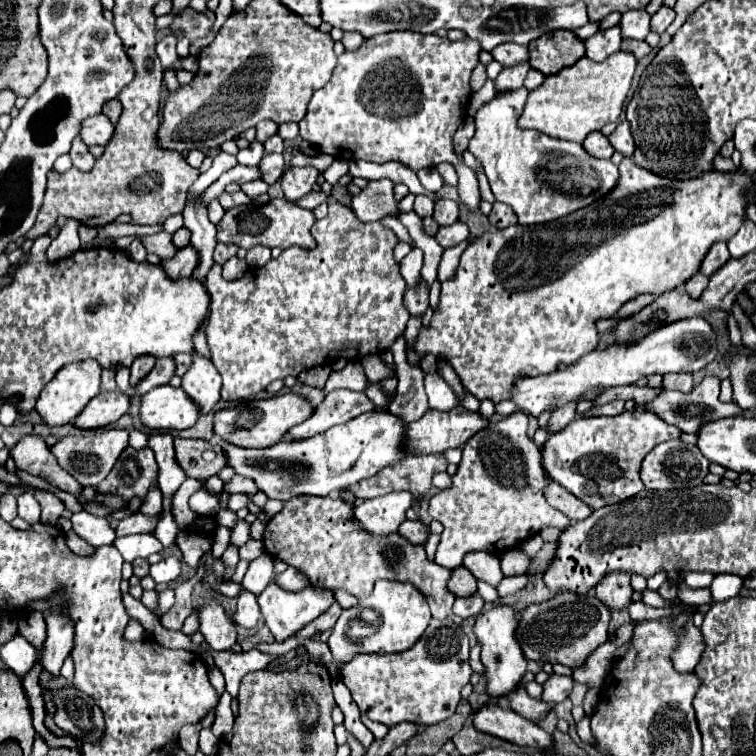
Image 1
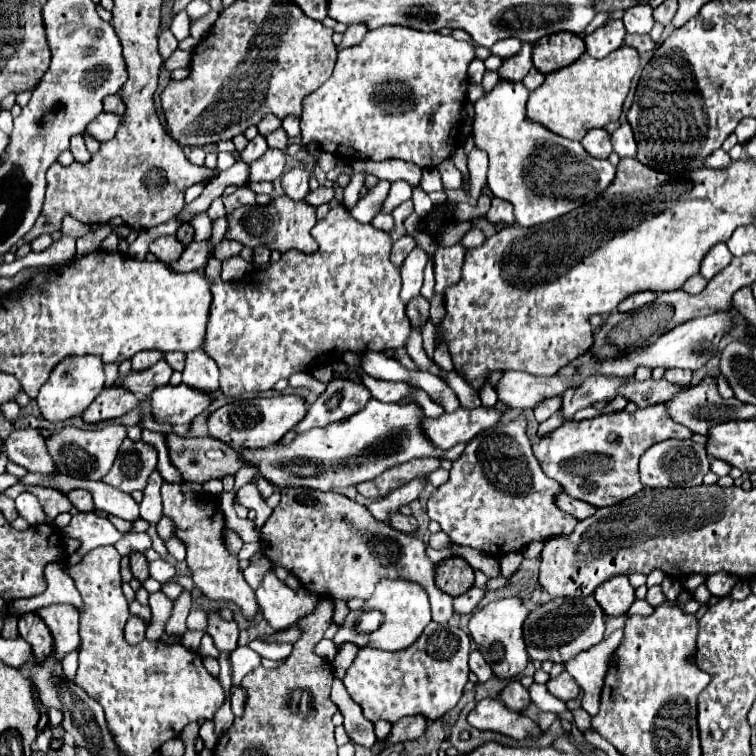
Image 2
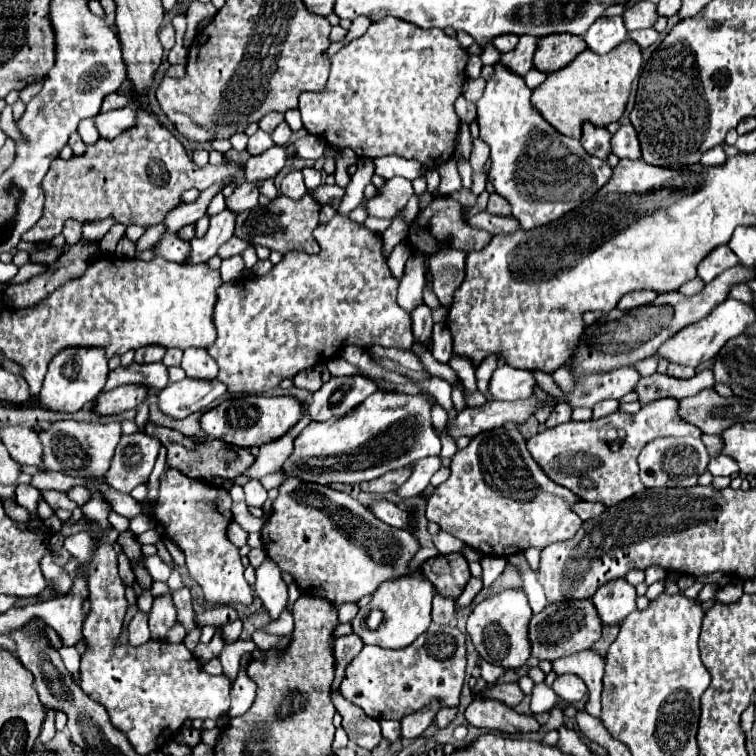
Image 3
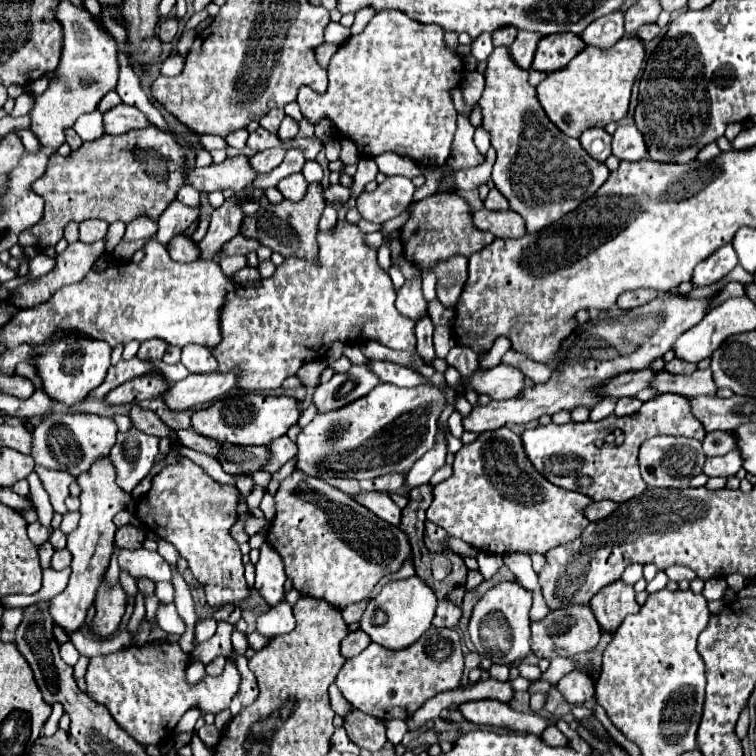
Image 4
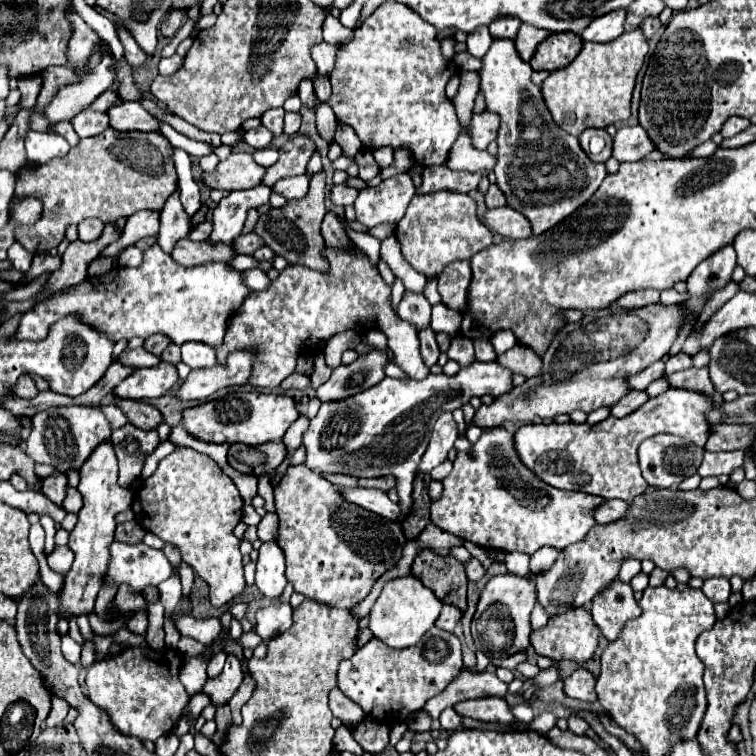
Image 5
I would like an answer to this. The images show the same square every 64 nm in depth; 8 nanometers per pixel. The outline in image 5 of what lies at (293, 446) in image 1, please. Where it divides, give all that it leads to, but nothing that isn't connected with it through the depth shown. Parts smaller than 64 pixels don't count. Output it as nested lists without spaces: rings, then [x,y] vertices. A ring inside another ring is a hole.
[[[474,362],[462,368],[456,376],[430,374],[424,380],[394,380],[384,378],[374,388],[352,396],[350,400],[322,404],[318,414],[310,420],[302,436],[306,448],[304,466],[318,474],[348,474],[356,478],[396,476],[400,496],[400,522],[412,508],[412,482],[416,466],[430,442],[430,428],[444,410],[462,408],[472,396],[490,394],[504,396],[514,388],[512,370],[498,362]]]

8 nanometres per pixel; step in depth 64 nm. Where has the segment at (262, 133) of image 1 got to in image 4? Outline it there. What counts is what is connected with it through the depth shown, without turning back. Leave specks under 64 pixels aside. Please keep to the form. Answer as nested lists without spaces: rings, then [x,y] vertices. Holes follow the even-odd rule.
[[[274,108],[274,110],[270,110],[270,112],[260,120],[260,126],[262,126],[262,128],[266,128],[268,132],[276,132],[282,120],[284,120],[284,110]]]

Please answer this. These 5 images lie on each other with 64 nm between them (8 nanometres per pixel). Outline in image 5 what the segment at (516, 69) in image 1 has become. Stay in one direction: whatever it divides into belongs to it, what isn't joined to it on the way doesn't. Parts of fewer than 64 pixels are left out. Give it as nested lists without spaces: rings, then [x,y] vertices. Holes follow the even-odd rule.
[[[522,24],[520,30],[518,30],[518,36],[514,40],[514,46],[518,48],[518,56],[522,56],[522,60],[530,62],[532,54],[534,54],[534,48],[548,36],[546,30],[540,30],[540,28],[534,28],[530,24]]]

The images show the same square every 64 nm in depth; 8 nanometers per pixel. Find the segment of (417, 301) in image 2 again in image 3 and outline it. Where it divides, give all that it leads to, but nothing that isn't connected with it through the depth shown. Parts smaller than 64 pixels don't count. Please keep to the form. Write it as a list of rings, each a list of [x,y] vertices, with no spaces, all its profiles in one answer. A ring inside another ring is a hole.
[[[420,304],[412,310],[410,314],[412,318],[412,330],[414,330],[414,338],[422,344],[426,344],[426,340],[432,336],[432,310],[426,304]]]

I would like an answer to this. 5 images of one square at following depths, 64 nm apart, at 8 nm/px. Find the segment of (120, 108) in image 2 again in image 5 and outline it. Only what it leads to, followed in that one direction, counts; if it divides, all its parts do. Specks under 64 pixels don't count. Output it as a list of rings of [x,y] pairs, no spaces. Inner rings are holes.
[[[108,90],[106,94],[102,94],[94,104],[92,104],[92,110],[98,110],[98,112],[106,112],[114,102],[118,100],[118,94],[114,90]]]

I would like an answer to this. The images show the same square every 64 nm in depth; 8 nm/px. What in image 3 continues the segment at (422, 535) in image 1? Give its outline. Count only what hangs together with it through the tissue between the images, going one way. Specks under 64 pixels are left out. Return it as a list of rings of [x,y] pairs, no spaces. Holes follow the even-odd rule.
[[[376,500],[370,504],[370,510],[374,512],[376,518],[380,518],[382,522],[394,526],[394,528],[406,528],[408,526],[408,512],[400,510],[396,504],[388,502],[388,500]]]

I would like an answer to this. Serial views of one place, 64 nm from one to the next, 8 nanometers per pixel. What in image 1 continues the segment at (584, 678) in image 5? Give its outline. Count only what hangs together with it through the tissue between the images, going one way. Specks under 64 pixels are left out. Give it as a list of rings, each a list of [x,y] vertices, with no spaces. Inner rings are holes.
[[[550,674],[548,680],[542,686],[544,686],[542,700],[544,702],[552,702],[552,704],[558,704],[564,698],[568,698],[568,694],[572,690],[572,678],[558,676],[558,674]]]

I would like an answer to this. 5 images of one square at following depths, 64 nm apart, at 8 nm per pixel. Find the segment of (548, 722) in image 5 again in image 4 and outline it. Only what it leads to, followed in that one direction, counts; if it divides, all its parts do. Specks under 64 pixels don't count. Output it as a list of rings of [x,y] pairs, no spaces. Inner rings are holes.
[[[476,700],[460,704],[460,712],[466,720],[478,726],[508,728],[512,732],[528,732],[540,736],[548,724],[546,718],[538,714],[524,714],[512,710],[508,704],[498,700]]]

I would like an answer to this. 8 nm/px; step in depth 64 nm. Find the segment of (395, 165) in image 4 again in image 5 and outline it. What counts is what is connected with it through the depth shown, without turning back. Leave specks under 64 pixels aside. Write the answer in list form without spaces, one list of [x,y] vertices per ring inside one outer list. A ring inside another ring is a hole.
[[[384,147],[382,150],[376,150],[374,152],[374,160],[380,168],[386,168],[386,166],[392,166],[394,162],[394,150],[390,147]]]

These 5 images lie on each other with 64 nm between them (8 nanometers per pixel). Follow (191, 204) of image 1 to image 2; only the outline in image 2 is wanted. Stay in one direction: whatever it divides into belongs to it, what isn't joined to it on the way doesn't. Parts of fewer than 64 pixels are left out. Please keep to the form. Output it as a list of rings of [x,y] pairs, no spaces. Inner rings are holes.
[[[202,212],[202,216],[194,216],[194,220],[190,220],[188,224],[194,228],[194,240],[210,240],[212,222],[206,212]]]

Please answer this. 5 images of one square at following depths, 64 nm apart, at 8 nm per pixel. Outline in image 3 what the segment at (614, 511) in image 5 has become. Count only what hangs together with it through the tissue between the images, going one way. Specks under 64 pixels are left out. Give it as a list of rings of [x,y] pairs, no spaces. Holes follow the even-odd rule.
[[[578,502],[574,504],[574,512],[582,518],[582,520],[588,520],[588,518],[594,518],[598,516],[600,512],[604,512],[604,504],[590,504],[590,502]]]

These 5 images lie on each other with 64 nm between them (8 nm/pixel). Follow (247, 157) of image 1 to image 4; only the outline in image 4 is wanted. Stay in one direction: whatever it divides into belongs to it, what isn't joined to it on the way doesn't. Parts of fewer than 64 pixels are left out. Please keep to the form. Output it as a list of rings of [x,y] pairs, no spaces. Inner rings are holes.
[[[258,128],[258,130],[252,132],[250,138],[248,138],[248,148],[254,150],[254,152],[268,150],[268,148],[274,148],[274,146],[282,146],[282,142],[276,138],[276,134],[266,132],[264,128]]]

